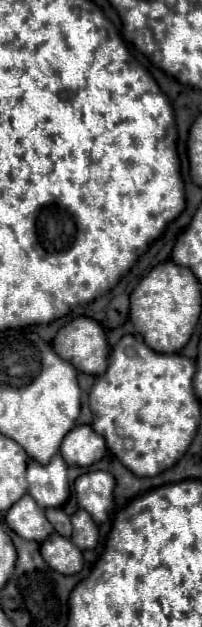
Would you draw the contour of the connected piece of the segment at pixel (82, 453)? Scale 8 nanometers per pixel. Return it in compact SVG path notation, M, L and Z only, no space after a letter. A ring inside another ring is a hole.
M76 425L72 431L68 431L64 443L60 445L60 455L64 457L64 461L78 467L88 467L100 461L104 453L104 437L100 437L90 425Z

